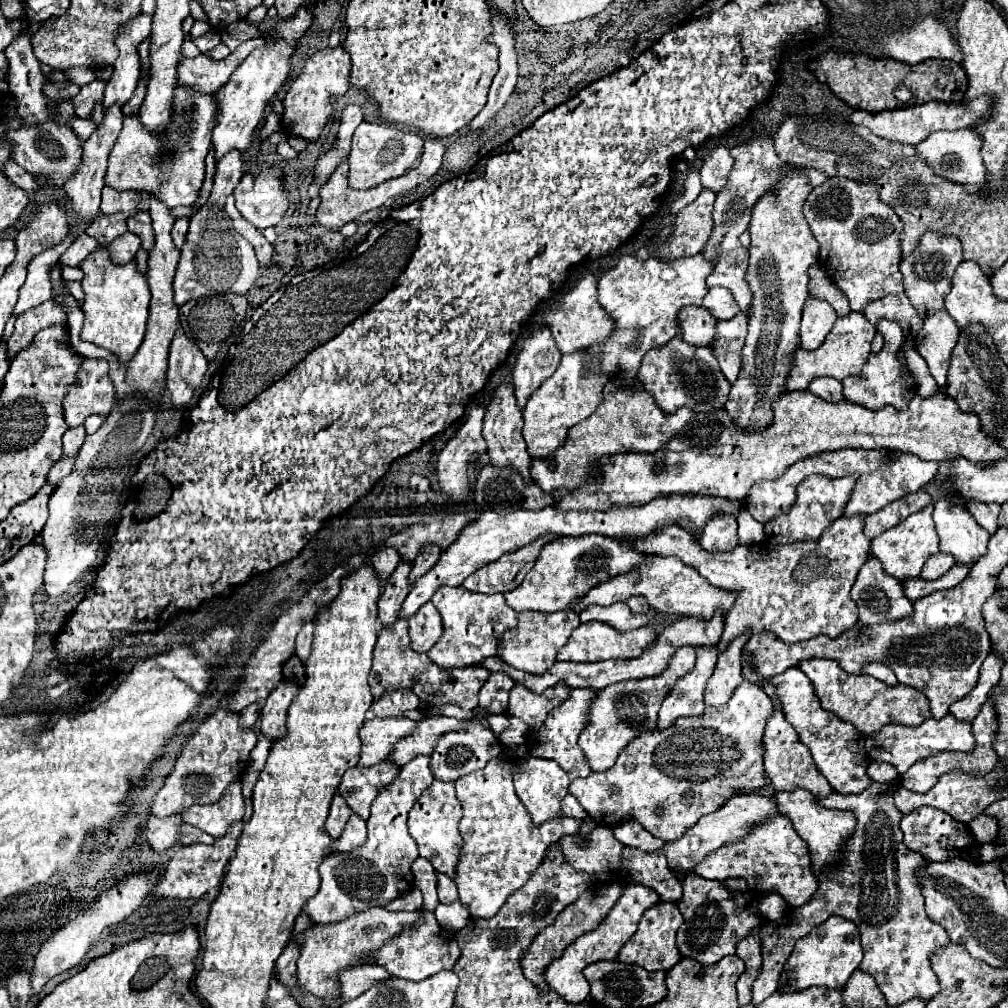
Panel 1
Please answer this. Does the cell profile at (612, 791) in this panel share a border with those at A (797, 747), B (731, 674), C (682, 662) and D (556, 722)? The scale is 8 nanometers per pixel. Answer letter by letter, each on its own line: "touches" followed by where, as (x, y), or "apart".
A: touches (765, 727)
B: touches (733, 693)
C: touches (622, 750)
D: touches (581, 777)

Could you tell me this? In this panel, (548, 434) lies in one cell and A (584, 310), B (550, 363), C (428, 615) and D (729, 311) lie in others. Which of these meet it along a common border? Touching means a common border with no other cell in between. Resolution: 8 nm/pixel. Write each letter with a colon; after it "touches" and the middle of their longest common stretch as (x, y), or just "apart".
A: touches (575, 351)
B: touches (542, 382)
C: apart
D: apart

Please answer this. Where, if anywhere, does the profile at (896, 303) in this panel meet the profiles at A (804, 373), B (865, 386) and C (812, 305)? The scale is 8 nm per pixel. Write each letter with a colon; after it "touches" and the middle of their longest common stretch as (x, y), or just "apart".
A: touches (867, 319)
B: touches (895, 322)
C: apart

